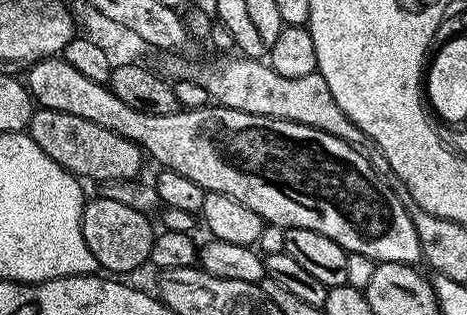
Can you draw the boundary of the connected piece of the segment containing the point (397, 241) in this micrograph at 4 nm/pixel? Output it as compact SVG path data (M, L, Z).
M55 56L53 58L42 58L39 62L33 63L29 67L30 82L28 81L28 89L32 95L33 101L39 107L48 110L59 110L60 112L68 112L72 116L84 116L84 120L92 120L92 124L100 124L104 128L108 128L112 132L116 132L120 136L129 139L130 142L137 142L145 150L147 155L150 154L159 163L159 167L175 170L180 172L180 176L188 176L188 180L192 180L196 184L200 184L202 189L209 192L215 190L221 194L232 196L236 200L240 200L240 204L248 204L248 208L252 208L260 217L263 223L280 226L283 228L308 228L312 232L320 232L324 236L328 236L332 240L336 240L336 244L340 244L350 254L359 254L360 256L368 256L375 264L379 262L408 262L418 264L423 261L422 245L416 236L416 228L412 224L412 220L408 216L408 212L404 208L404 204L400 204L400 200L396 200L396 196L388 188L388 184L383 175L377 174L372 168L372 164L368 164L368 160L360 153L352 144L348 144L344 140L340 140L336 136L332 136L323 130L316 128L308 128L304 124L296 124L289 122L283 118L269 118L263 114L249 114L248 112L240 112L239 110L230 110L227 106L219 106L217 104L207 105L200 110L179 109L172 114L145 114L134 108L128 108L128 104L124 104L122 100L117 98L111 92L109 85L93 82L88 80L86 76L80 76L80 72L76 72L76 68L72 68L64 58Z

